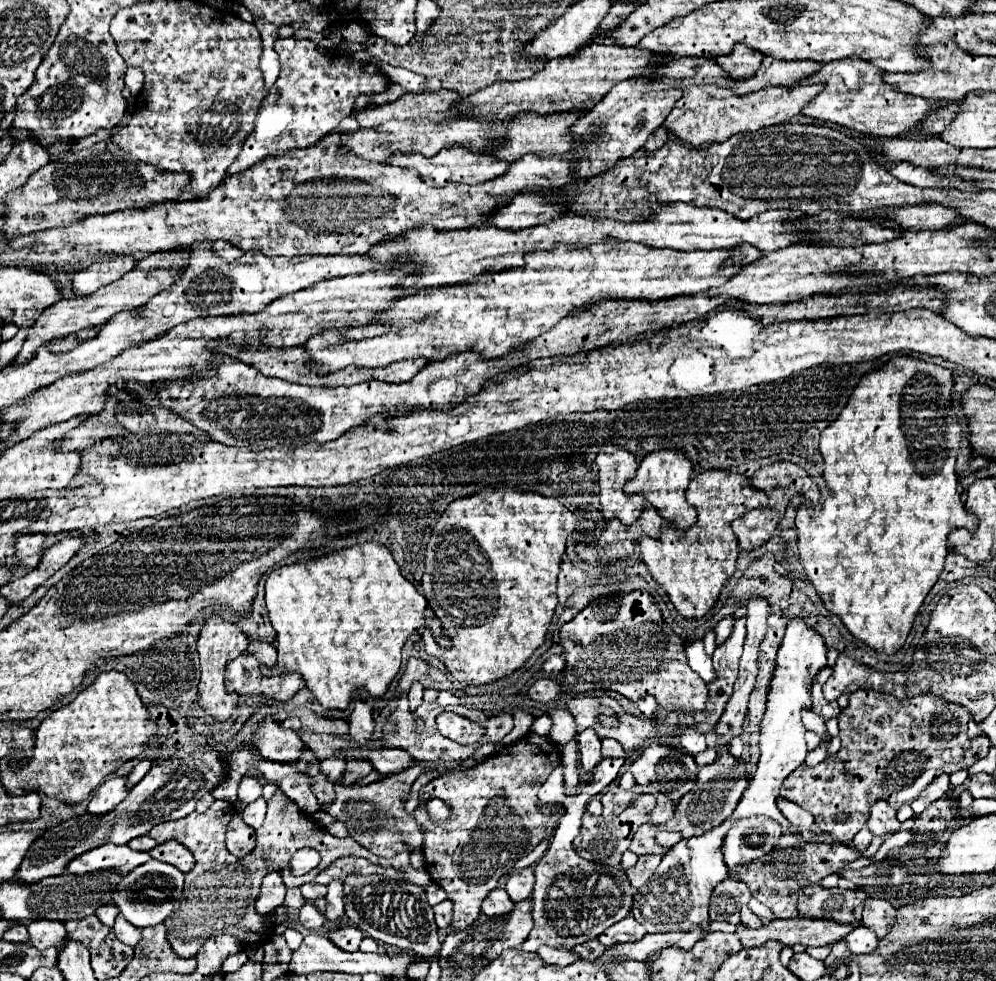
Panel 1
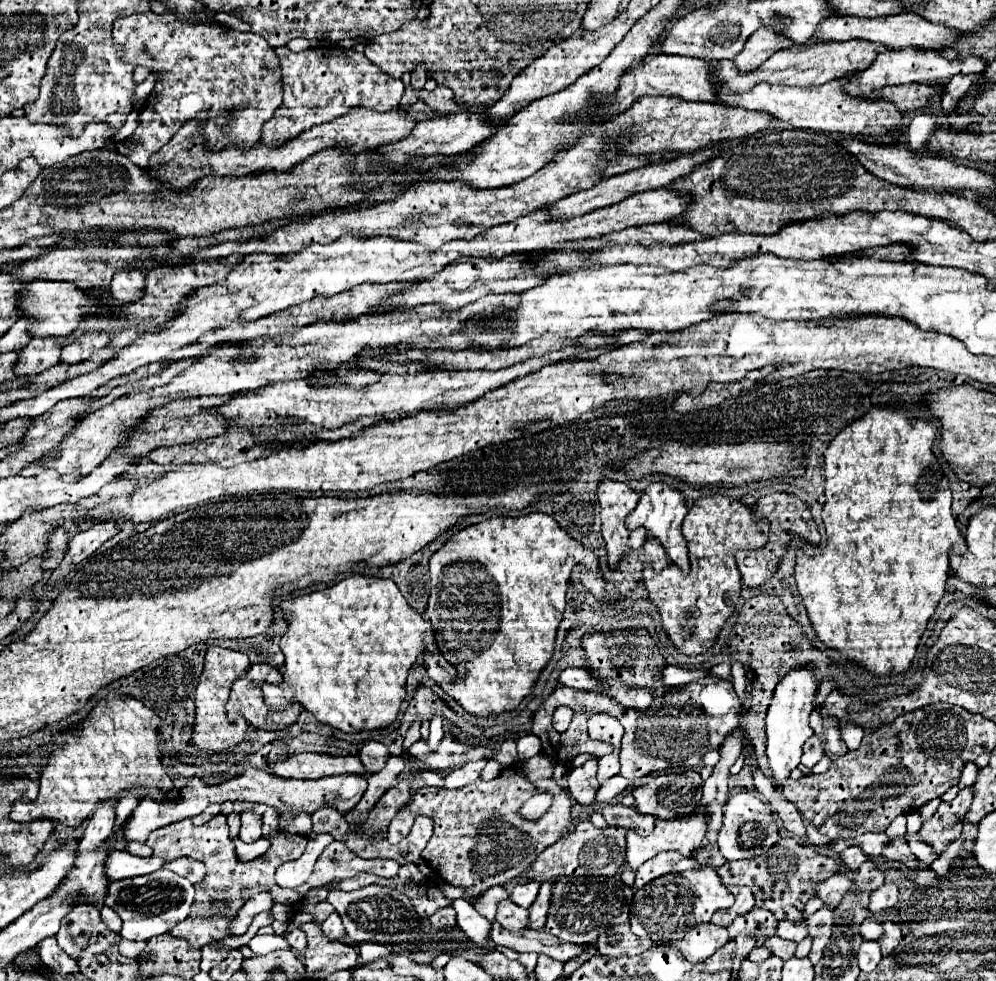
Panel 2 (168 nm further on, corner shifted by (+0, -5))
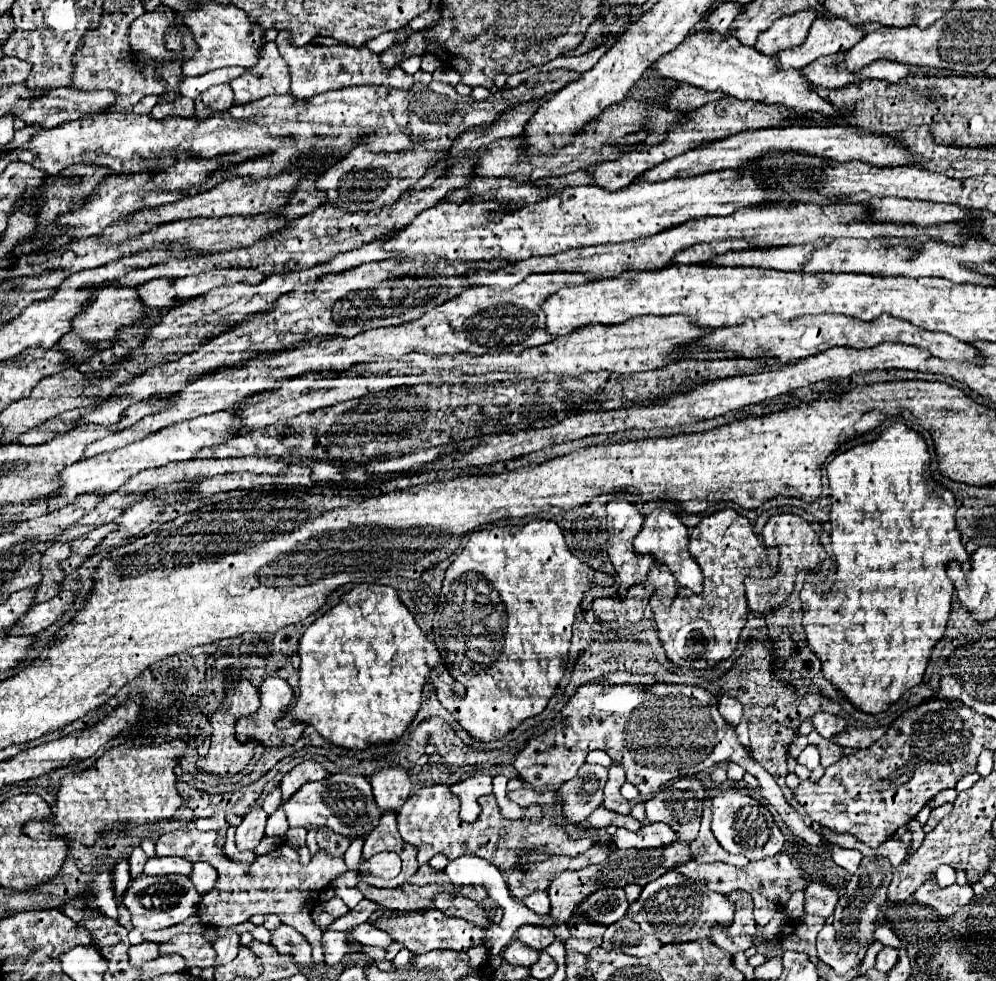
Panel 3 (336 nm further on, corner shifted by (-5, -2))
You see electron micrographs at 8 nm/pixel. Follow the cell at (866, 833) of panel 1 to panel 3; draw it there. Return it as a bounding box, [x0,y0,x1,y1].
[832,846,862,874]

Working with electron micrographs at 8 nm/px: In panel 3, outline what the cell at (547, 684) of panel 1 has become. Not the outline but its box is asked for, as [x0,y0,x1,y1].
[514,684,824,844]

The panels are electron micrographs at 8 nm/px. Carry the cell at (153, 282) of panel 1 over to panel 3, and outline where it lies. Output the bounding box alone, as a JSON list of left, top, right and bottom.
[174,268,264,302]

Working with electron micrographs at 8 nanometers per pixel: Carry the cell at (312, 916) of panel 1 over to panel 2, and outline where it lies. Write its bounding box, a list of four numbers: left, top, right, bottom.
[285,929,307,951]

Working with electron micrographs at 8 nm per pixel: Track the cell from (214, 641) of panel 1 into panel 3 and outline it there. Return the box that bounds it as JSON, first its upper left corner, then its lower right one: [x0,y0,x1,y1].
[196,670,260,776]

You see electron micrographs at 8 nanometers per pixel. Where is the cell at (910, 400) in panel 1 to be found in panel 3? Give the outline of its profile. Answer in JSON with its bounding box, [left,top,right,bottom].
[800,422,970,714]

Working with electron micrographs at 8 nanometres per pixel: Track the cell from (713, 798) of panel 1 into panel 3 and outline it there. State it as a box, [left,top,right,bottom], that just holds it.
[614,822,676,850]

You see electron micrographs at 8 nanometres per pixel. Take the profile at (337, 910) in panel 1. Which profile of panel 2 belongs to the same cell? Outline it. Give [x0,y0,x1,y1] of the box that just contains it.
[321,913,345,941]

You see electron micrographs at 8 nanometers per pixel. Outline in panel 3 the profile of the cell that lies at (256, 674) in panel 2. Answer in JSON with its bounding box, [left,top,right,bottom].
[236,676,306,746]

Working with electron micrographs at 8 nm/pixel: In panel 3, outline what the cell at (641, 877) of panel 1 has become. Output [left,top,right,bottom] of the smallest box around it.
[672,852,808,908]

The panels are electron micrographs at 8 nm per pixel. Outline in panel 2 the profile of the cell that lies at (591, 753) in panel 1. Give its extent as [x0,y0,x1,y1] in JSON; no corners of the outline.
[567,759,599,807]

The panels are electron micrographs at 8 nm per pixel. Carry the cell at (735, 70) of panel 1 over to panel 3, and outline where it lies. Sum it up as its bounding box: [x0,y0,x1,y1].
[754,10,818,58]

